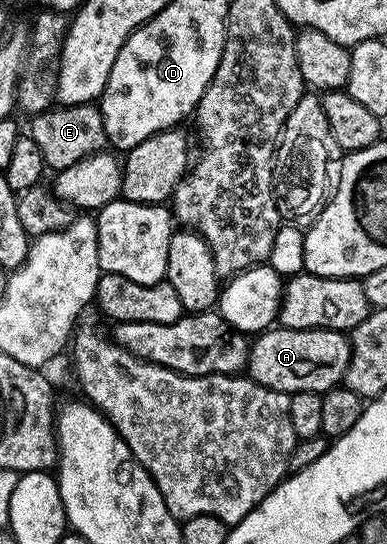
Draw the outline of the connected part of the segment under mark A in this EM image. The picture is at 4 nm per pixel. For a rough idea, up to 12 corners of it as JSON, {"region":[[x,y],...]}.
{"region":[[268,328],[246,373],[283,394],[322,395],[349,368],[341,330]]}

